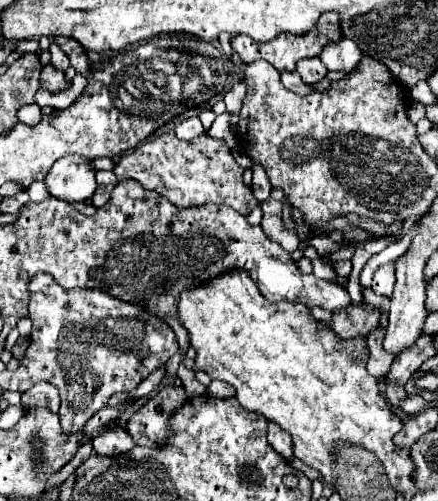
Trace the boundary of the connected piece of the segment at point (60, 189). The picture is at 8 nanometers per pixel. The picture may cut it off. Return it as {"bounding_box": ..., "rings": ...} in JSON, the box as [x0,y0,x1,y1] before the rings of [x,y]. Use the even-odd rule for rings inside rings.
{"bounding_box":[44,155,96,201],"rings":[[[64,155],[54,163],[44,183],[56,199],[88,201],[96,191],[96,171],[92,161],[82,155]]]}

